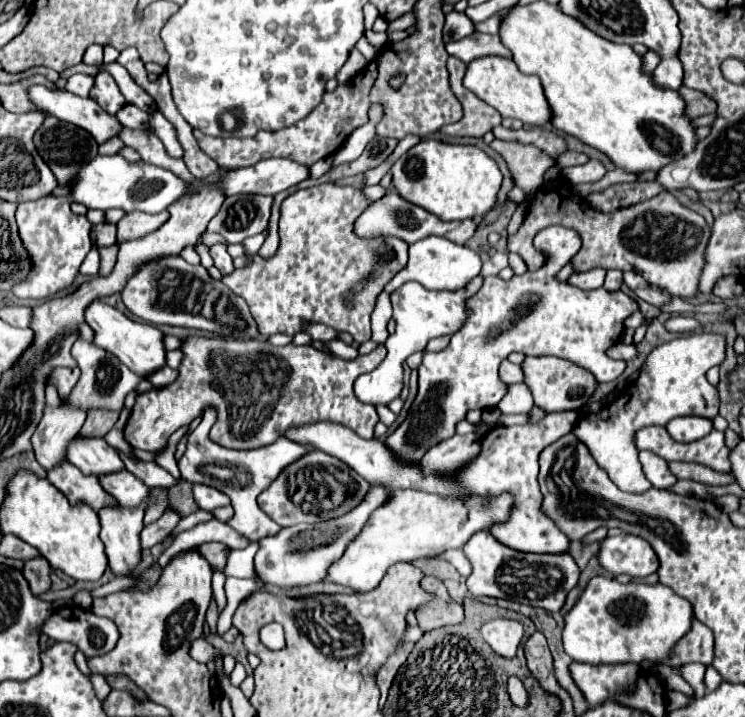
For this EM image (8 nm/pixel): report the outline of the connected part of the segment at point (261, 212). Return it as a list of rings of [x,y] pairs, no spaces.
[[[237,194],[229,196],[219,214],[209,222],[207,232],[221,234],[227,244],[243,242],[267,228],[273,196]]]

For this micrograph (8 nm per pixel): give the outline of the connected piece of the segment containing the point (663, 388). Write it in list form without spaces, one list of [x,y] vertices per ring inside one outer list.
[[[693,332],[671,342],[657,346],[639,378],[623,390],[623,402],[615,400],[605,404],[597,416],[585,414],[573,434],[589,448],[595,462],[609,474],[609,478],[625,492],[645,492],[651,482],[645,478],[637,448],[633,446],[633,434],[645,426],[665,426],[677,416],[703,416],[715,418],[719,414],[719,392],[707,382],[707,370],[719,366],[725,360],[725,336]]]

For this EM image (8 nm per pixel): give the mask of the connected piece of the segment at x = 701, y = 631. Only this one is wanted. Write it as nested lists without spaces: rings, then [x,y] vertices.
[[[693,618],[693,626],[689,634],[685,634],[681,642],[675,644],[673,652],[661,662],[667,666],[679,666],[679,664],[692,662],[709,666],[713,662],[713,632],[697,618]]]

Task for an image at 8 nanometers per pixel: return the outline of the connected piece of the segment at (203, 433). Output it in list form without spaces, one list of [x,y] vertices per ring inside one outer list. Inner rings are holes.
[[[207,408],[201,424],[187,436],[187,450],[181,458],[181,476],[187,482],[213,486],[213,488],[225,492],[231,498],[231,504],[233,504],[233,510],[235,510],[233,518],[227,520],[227,524],[233,530],[237,530],[243,538],[247,538],[249,542],[257,542],[265,536],[277,534],[281,528],[277,524],[273,524],[271,518],[263,510],[257,508],[257,496],[259,496],[261,488],[269,486],[289,462],[295,462],[297,458],[301,458],[301,454],[309,452],[313,448],[297,446],[295,442],[287,442],[285,438],[279,438],[273,444],[257,448],[257,450],[231,450],[231,448],[219,446],[219,444],[209,440],[209,431],[216,418],[216,410]]]

